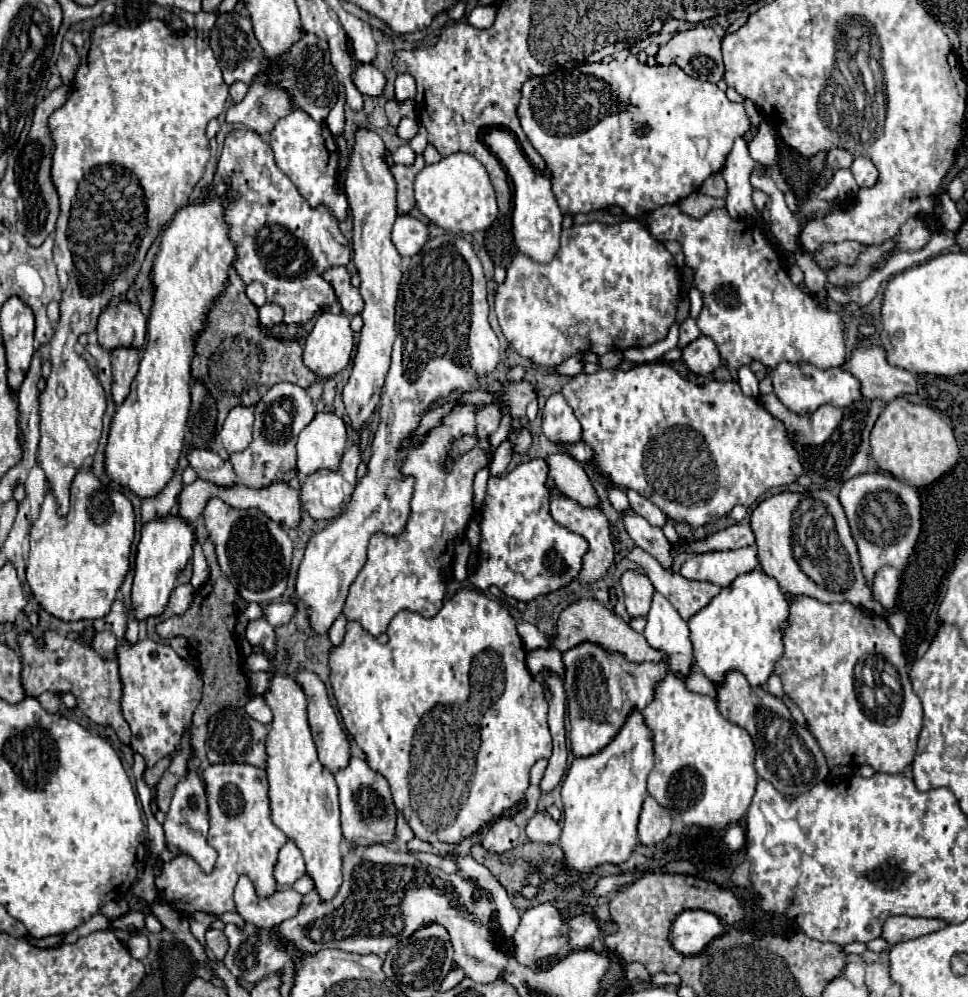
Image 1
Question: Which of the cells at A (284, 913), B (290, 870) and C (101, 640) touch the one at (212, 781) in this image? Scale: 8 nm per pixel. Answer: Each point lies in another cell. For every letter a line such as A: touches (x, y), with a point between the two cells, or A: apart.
A: touches (253, 887)
B: touches (275, 864)
C: apart

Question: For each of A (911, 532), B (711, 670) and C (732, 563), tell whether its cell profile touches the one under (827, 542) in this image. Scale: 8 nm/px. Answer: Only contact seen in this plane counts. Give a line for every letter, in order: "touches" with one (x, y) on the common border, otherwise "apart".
A: touches (853, 539)
B: touches (773, 579)
C: touches (757, 555)

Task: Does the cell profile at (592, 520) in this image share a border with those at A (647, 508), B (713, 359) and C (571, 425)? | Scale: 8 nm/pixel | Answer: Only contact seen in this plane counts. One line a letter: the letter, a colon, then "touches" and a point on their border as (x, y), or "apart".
A: apart
B: apart
C: apart

